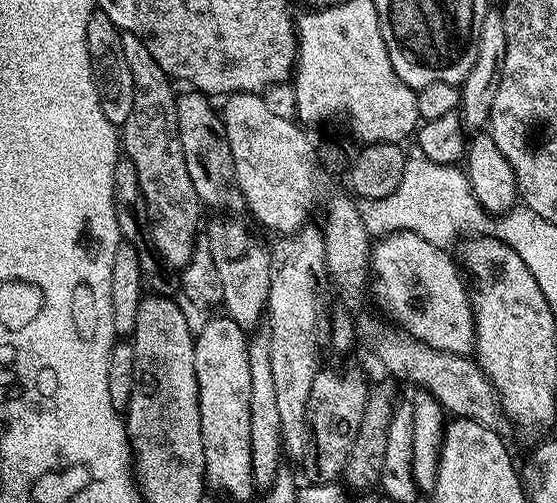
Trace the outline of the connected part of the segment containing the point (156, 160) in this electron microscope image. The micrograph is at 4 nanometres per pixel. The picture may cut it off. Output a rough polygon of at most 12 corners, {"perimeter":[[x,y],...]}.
{"perimeter":[[122,33],[134,164],[152,239],[182,268],[202,203],[182,160],[173,79]]}

